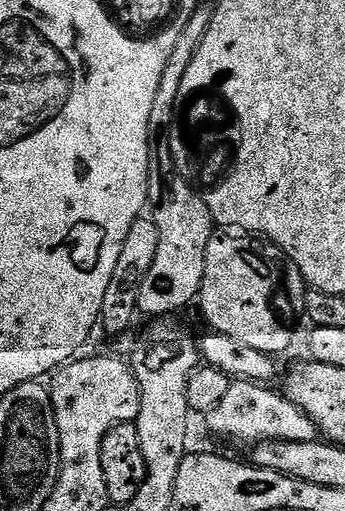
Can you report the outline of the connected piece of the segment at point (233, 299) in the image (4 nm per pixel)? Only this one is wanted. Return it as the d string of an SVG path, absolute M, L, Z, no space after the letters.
M214 233L211 241L207 241L199 304L216 334L235 337L235 341L243 341L243 345L251 345L251 349L277 357L293 343L288 325L281 320L288 317L289 311L277 307L281 279L269 268L267 260L260 259L249 248L245 239L248 238L233 233Z

